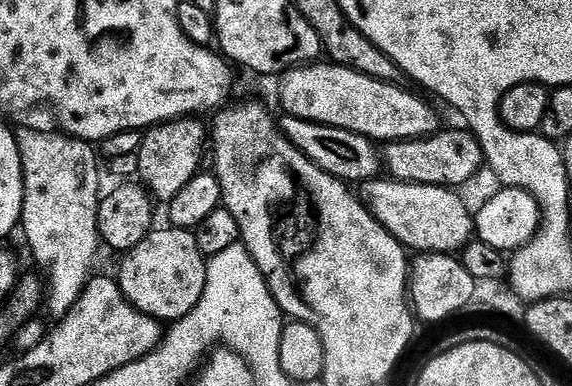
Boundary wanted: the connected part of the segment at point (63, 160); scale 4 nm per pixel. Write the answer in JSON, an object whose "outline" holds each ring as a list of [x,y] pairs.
{"outline":[[[25,127],[22,131],[16,132],[17,136],[17,148],[19,149],[19,157],[21,158],[21,172],[23,173],[23,185],[25,186],[25,196],[23,197],[23,209],[21,210],[21,221],[19,224],[20,230],[25,230],[25,239],[29,242],[29,251],[37,258],[37,263],[41,267],[46,267],[49,270],[49,279],[47,275],[47,311],[49,311],[54,317],[60,317],[66,315],[69,310],[75,305],[75,301],[79,301],[79,297],[83,293],[86,283],[91,278],[91,272],[94,270],[93,258],[97,255],[97,247],[99,248],[99,238],[97,230],[97,208],[99,202],[99,196],[102,194],[101,189],[101,175],[97,172],[97,159],[99,155],[96,150],[93,151],[88,142],[84,139],[74,139],[71,135],[64,133],[58,133],[53,131],[36,131],[33,127]]]}

